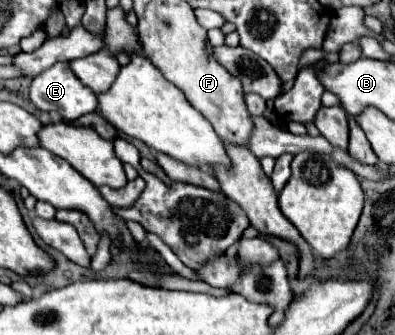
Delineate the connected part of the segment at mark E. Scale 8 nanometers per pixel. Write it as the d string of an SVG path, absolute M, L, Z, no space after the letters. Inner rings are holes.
M58 62L34 76L30 100L38 110L58 112L64 120L78 120L98 108L96 94L74 78L68 62Z

